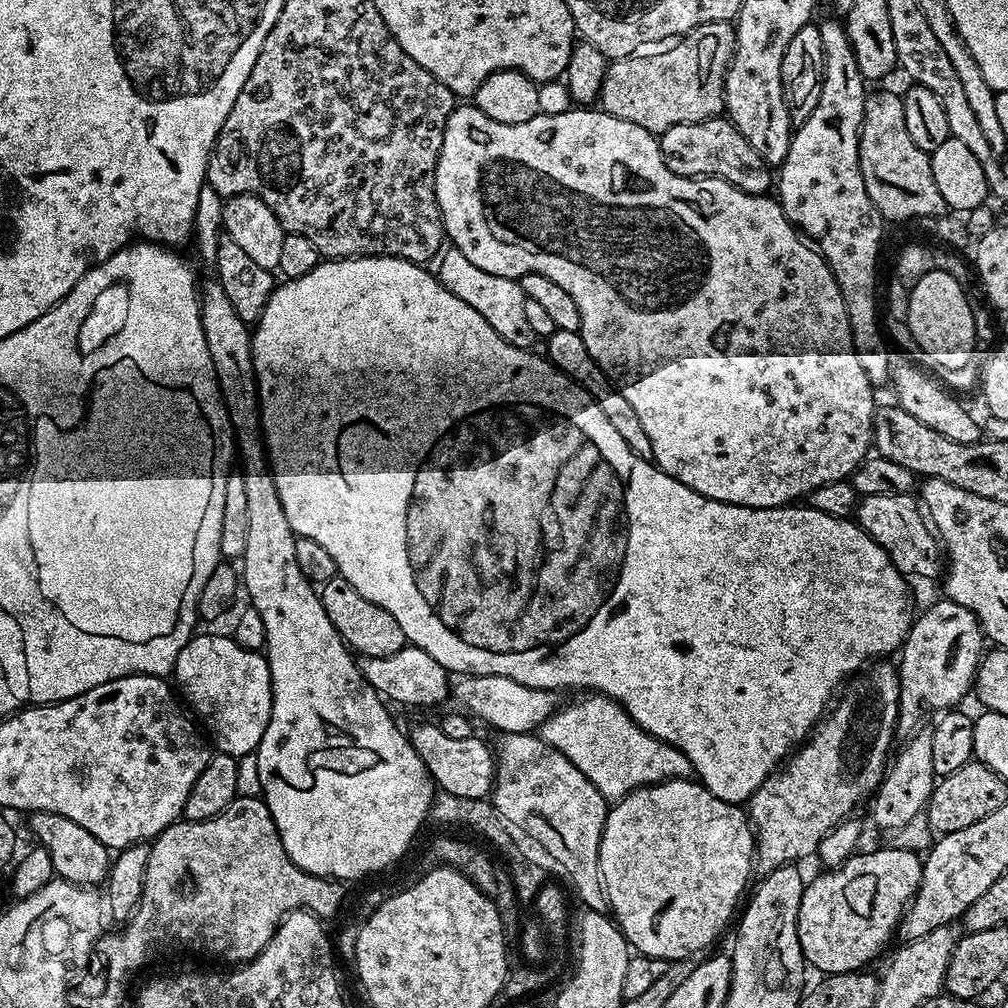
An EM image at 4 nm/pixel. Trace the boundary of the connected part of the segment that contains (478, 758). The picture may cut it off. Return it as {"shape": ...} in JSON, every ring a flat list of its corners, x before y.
{"shape":[[424,720,411,729,406,735,414,746,418,758,426,766,432,776,432,783,440,792,454,794,458,798,485,799,491,793,496,778,496,761,493,749,484,740,479,740,479,735,470,738,450,738,442,734,439,723]]}

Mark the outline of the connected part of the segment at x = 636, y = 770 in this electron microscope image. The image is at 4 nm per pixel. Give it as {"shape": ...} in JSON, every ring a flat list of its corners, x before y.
{"shape":[[599,694,587,696,589,697,574,704,559,707,550,718,540,724,538,735,548,745,565,754,578,770,582,770,582,774,593,782,604,800,613,804,628,796,634,789,644,788,648,784,660,784,666,780,687,779,693,773,692,764,681,751,642,731,616,700]]}

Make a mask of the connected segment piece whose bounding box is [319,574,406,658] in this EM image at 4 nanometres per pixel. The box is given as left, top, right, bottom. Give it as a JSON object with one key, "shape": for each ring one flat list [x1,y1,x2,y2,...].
{"shape":[[338,574,330,578,330,582,319,589,319,593,326,615,330,622,334,622,334,630,338,630,338,634,353,653,364,658,386,658,390,654,398,654,398,650,406,646,402,626,398,626,398,618,394,618,390,610,382,610,382,606,370,602,370,598,358,594,358,590,354,590,354,586,350,586,344,576]]}

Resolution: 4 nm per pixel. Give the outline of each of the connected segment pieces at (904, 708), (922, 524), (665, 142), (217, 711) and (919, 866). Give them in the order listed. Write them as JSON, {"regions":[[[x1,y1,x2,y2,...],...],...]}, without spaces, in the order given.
{"regions":[[[941,598,909,625,908,635,900,648,900,712,896,727,904,734,916,731,921,723,924,704,928,708,952,710,964,695,971,693,986,644,975,614,953,600]],[[874,494,863,497,857,503,854,520,862,531,874,538,878,546,882,546,882,550,886,550,886,554,904,577,925,576,932,580,936,575,941,575,942,545,915,495]],[[713,118,703,120,697,124,683,124,682,126,670,126,670,130,659,133,660,153,664,156,666,166,674,174,679,176,691,176,693,178,715,178,716,180,725,180,730,182,735,188,741,188,744,192,749,192,755,196,763,196,769,191,768,187,773,187,774,172,773,169,760,157,742,138,742,134,732,125,732,121,727,118]],[[200,634,193,635,192,639,188,641,188,645,183,648,176,659,176,666,174,669,174,677,180,683,180,688,184,691,183,699,189,700,192,703,191,711,204,719,203,727,205,729,212,728,212,732,216,735,216,744,214,740,214,748,216,752,225,752,227,756,251,756,255,753,257,746,262,742,262,734,266,730,266,726,272,720,272,679,270,678,270,670,268,669,268,657,260,652,251,652,242,646,238,646,231,635,224,634,224,636,200,636]],[[886,846,863,852,853,854,840,867,821,871,821,876,809,879,800,895,798,942,805,961,820,974,842,975,868,966,887,946,888,939,897,935,900,917,920,885,924,865,912,850]]]}

